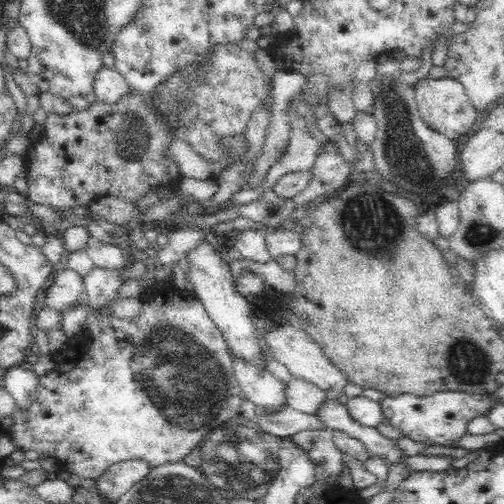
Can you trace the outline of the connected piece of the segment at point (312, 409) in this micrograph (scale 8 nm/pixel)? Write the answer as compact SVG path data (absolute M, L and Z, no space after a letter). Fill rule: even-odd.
M292 376L285 390L286 406L303 414L314 415L327 400L319 386L299 376Z

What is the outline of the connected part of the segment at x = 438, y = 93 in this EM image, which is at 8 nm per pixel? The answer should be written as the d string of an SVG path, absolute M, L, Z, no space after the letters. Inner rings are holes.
M426 77L417 81L415 87L415 99L423 121L436 132L445 134L450 140L456 141L460 136L471 133L478 120L479 112L472 107L465 94L464 87L453 78L446 77L432 79Z

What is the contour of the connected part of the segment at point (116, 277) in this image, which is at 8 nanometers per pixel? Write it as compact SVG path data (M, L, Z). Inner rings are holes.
M127 266L120 269L95 267L83 277L84 302L89 308L101 310L109 299L116 298L122 286L122 271L126 268Z

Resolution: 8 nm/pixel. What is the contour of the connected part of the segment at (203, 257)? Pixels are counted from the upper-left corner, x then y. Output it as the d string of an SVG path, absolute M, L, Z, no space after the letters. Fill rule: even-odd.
M205 240L193 250L188 251L186 255L190 264L190 270L188 270L190 282L194 284L194 290L203 303L206 313L224 333L224 339L228 342L231 354L246 356L247 360L255 361L265 367L265 356L260 346L261 336L255 332L252 320L248 317L249 302L238 293L234 286L233 270L230 270L228 262L222 258L224 254L218 253L218 250L216 251L216 248Z

